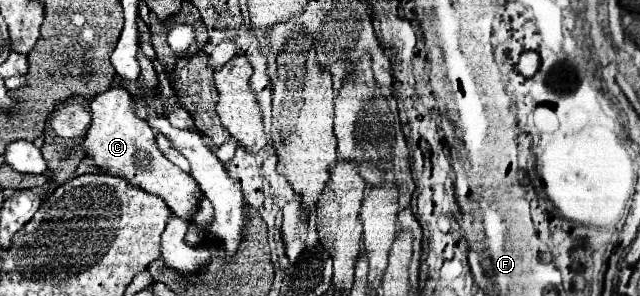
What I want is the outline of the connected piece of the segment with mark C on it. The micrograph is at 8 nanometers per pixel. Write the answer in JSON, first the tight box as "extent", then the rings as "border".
{"extent":[79,88,197,220],"border":[[[109,88],[103,94],[97,94],[91,106],[91,126],[81,140],[79,148],[85,152],[85,158],[91,158],[93,164],[103,174],[113,174],[125,178],[131,186],[143,188],[149,194],[161,196],[175,216],[185,220],[193,220],[197,210],[197,186],[195,180],[171,164],[157,148],[155,134],[145,120],[141,120],[135,112],[135,102],[125,88]]]}

